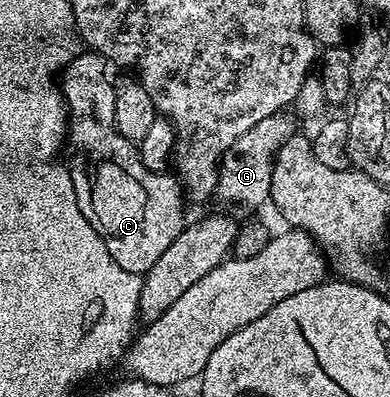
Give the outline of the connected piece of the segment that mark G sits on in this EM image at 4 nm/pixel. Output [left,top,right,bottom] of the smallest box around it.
[215,112,295,209]

